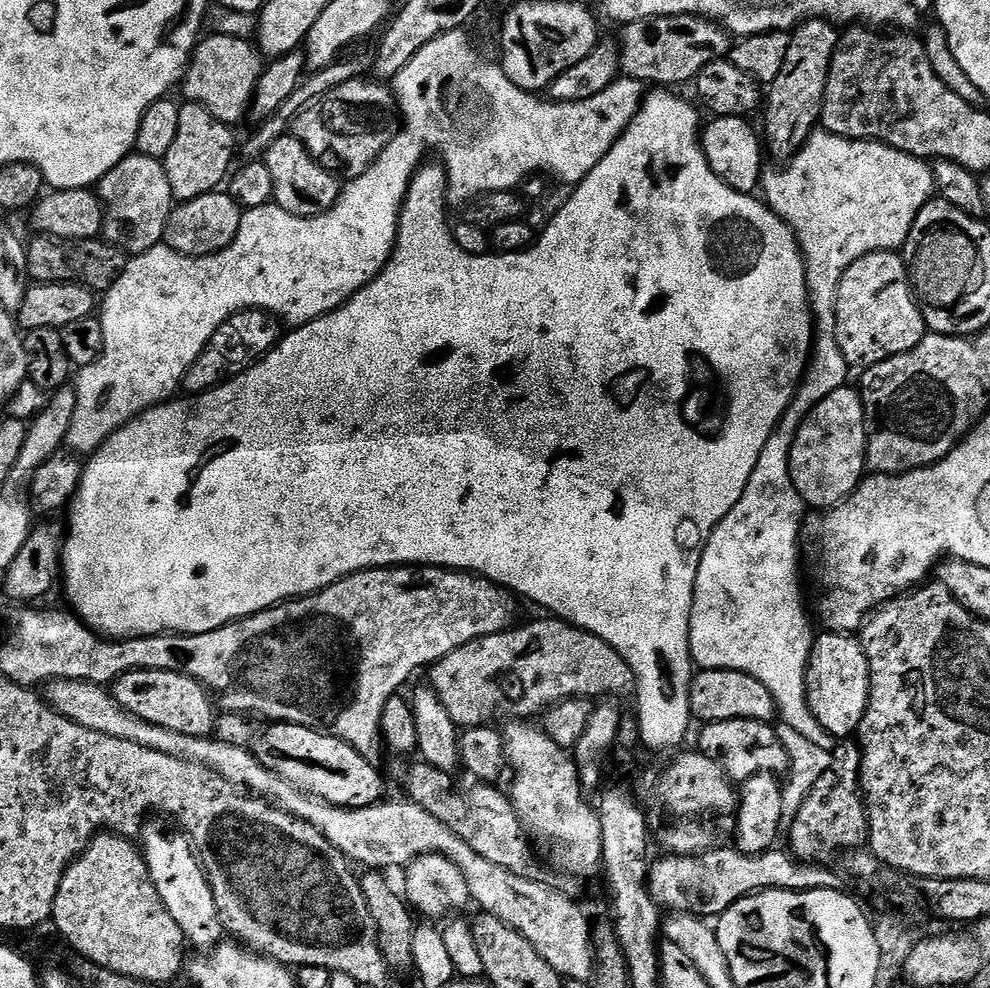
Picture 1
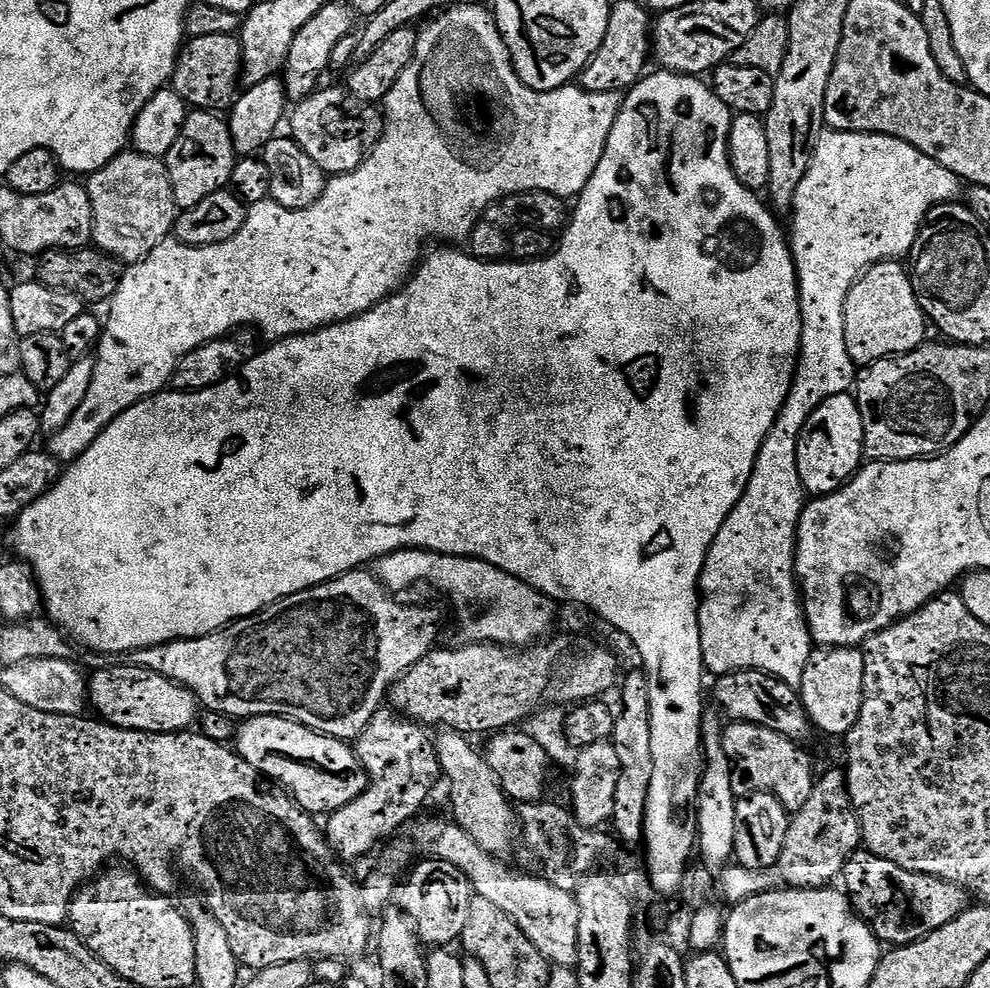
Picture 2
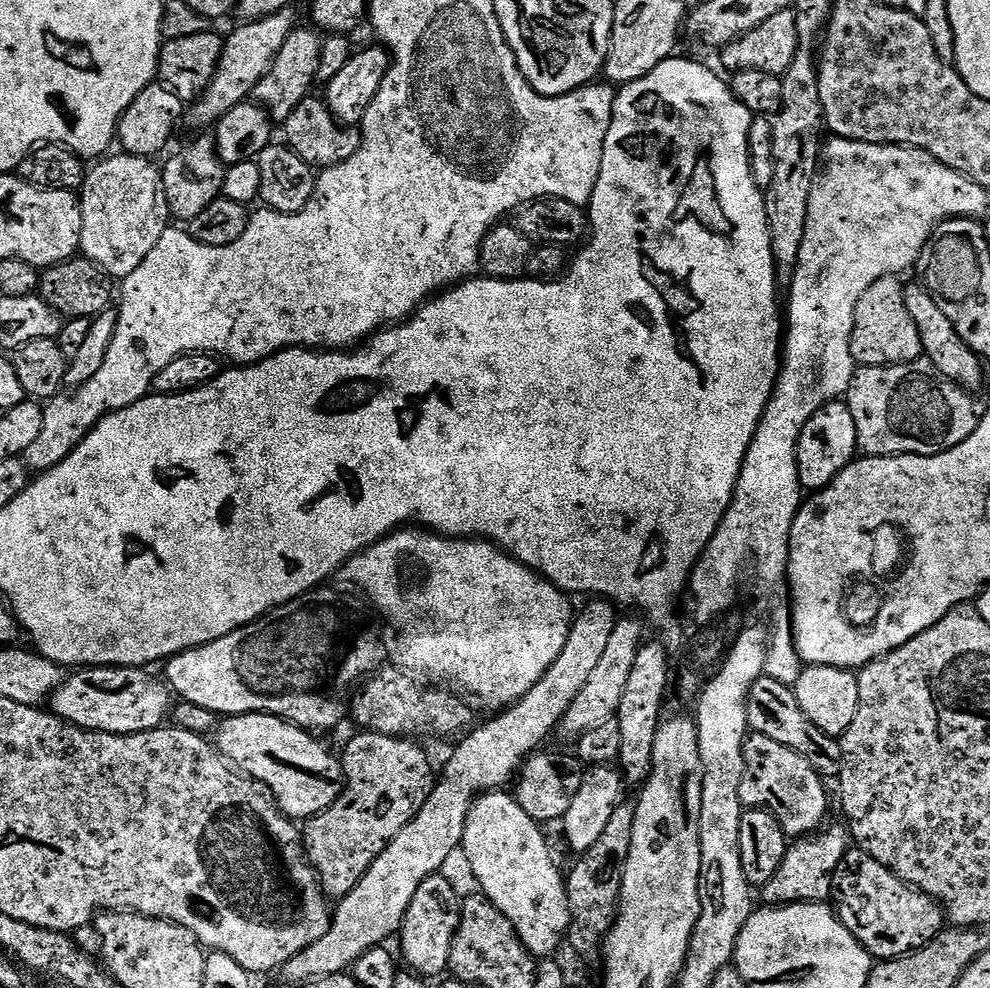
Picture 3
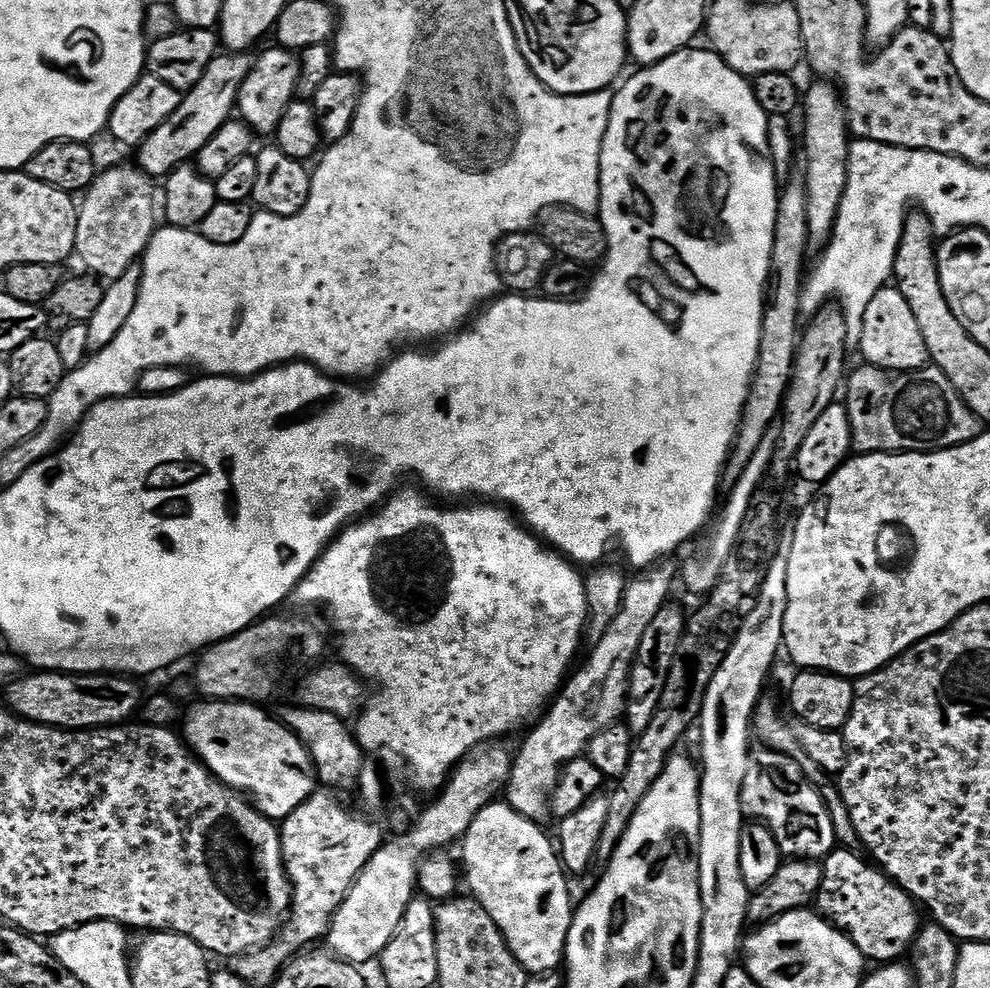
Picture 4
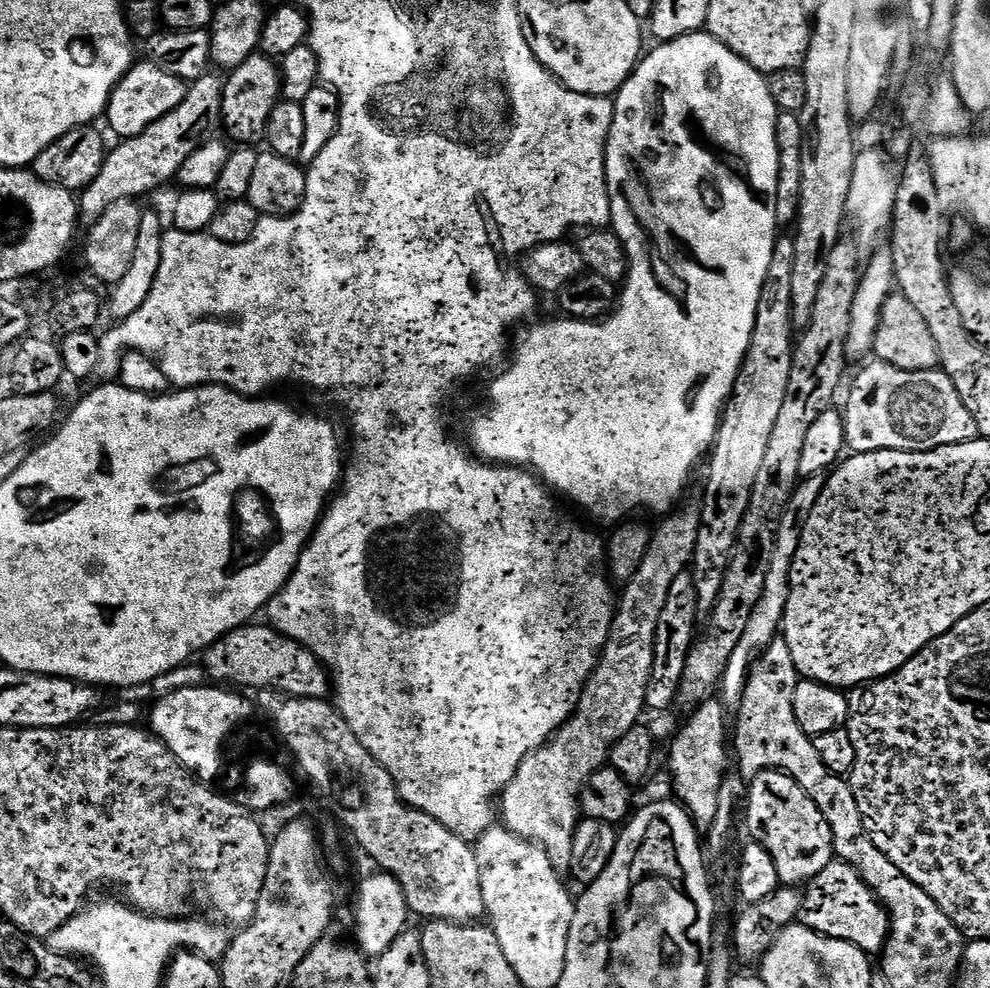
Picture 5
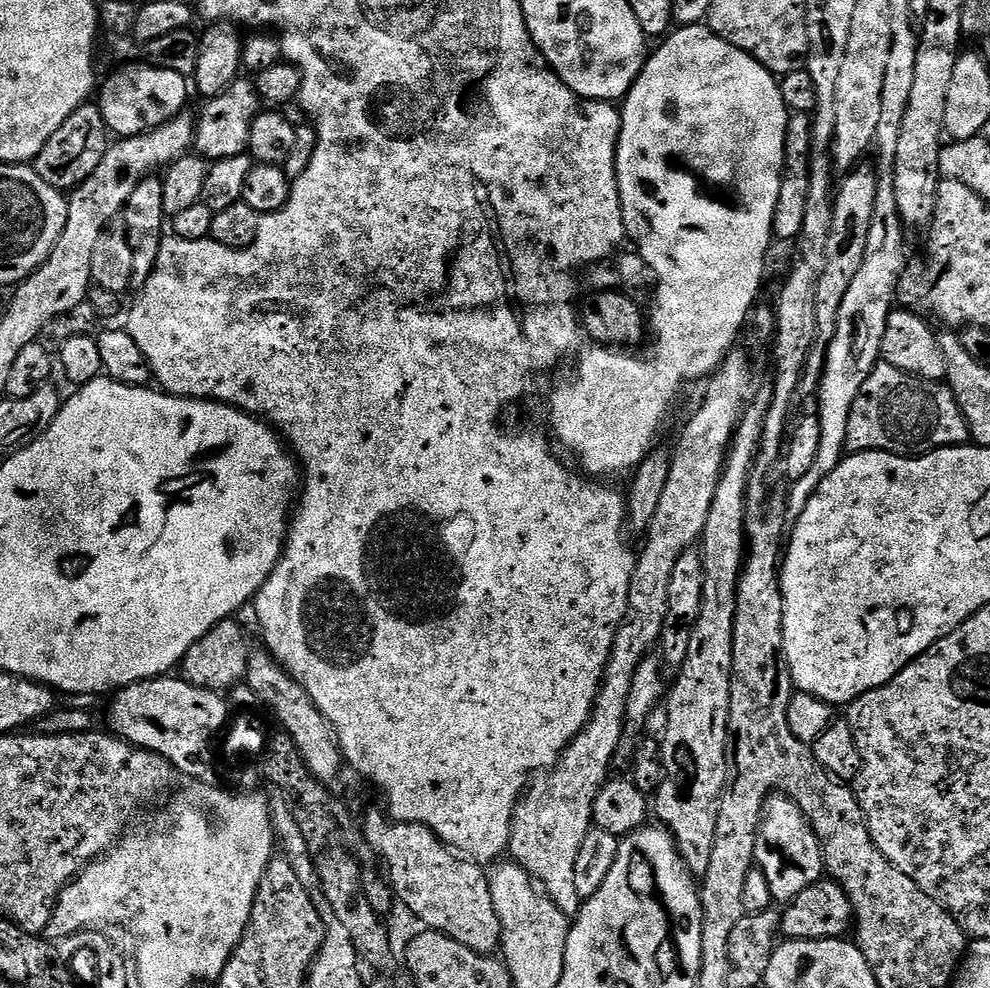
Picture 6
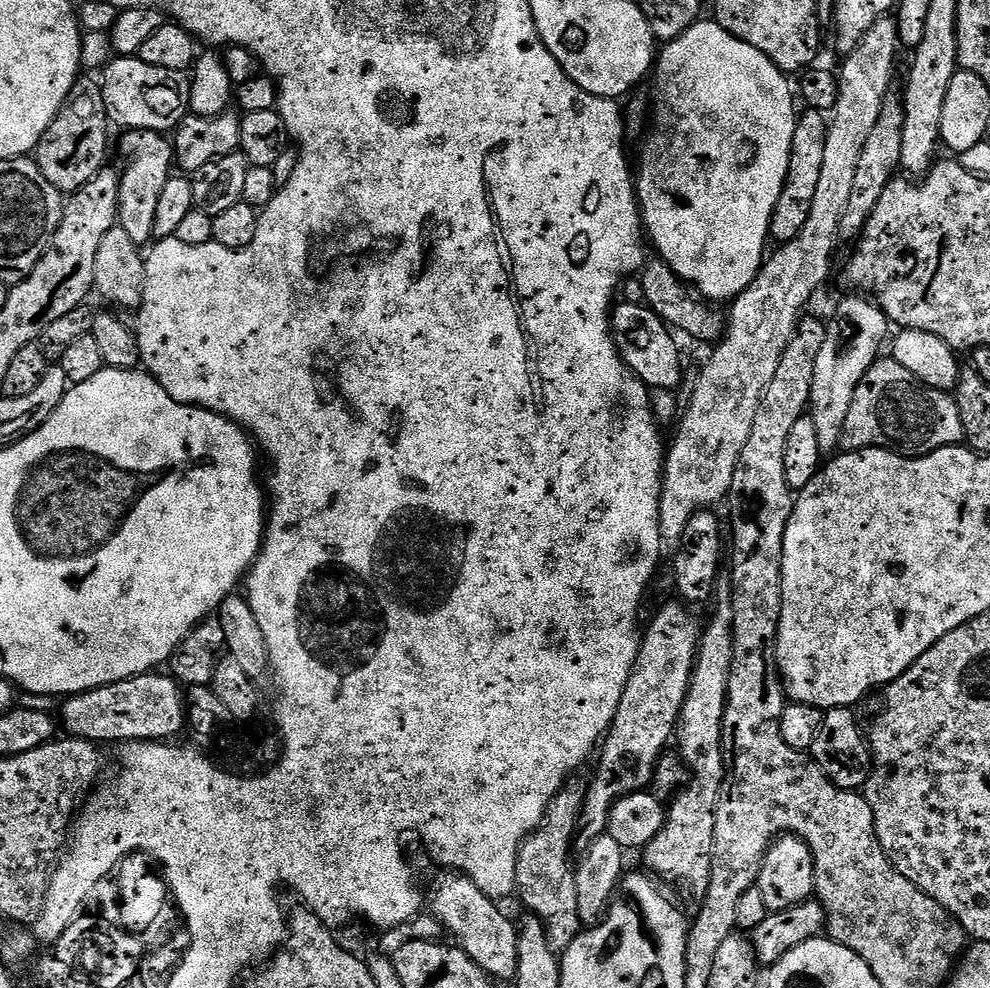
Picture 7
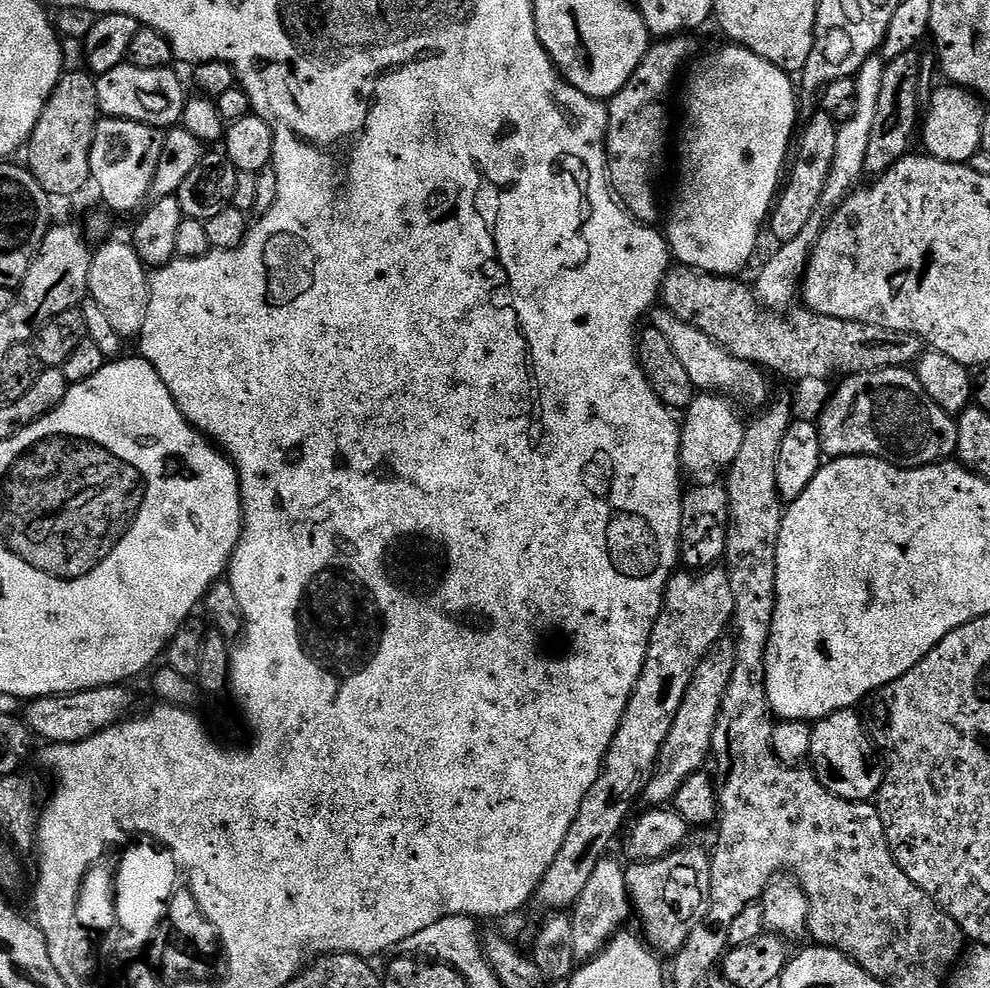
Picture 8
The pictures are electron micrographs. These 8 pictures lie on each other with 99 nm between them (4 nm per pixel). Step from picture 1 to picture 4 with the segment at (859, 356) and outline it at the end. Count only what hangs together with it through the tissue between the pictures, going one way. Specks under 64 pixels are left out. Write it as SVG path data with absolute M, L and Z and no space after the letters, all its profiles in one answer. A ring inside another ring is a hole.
M885 286L870 298L870 306L862 313L860 324L860 352L874 368L885 368L891 372L918 372L929 363L926 342L910 302L894 286Z

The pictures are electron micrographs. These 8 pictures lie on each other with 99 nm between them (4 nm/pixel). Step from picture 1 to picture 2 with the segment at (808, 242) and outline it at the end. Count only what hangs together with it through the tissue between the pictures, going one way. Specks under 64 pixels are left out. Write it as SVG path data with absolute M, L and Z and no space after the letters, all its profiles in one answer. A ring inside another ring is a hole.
M825 130L820 133L816 149L812 155L810 170L806 170L806 178L798 185L798 194L794 194L794 202L790 209L792 215L792 232L790 228L790 247L792 249L792 261L796 267L796 280L800 291L800 317L802 318L802 332L800 338L800 359L796 362L796 377L792 379L792 385L788 391L788 397L784 405L780 407L778 418L774 426L770 426L770 434L762 442L758 450L758 458L754 462L754 470L750 474L750 482L742 494L740 501L734 506L734 510L722 522L722 530L714 538L714 542L708 551L708 557L704 560L704 568L700 571L700 583L698 595L700 597L700 641L702 642L702 658L704 667L713 677L727 676L729 672L765 672L768 676L778 678L789 684L791 688L799 689L802 682L802 670L806 670L806 662L810 662L810 654L814 647L812 635L808 632L808 622L804 618L804 605L796 578L796 531L800 525L800 515L804 512L806 493L802 482L798 478L798 438L802 434L802 426L822 406L825 396L837 396L843 392L851 393L854 381L858 375L858 365L850 358L846 350L846 322L844 321L844 307L850 290L856 284L856 280L865 270L873 265L880 264L883 260L903 261L907 252L911 253L916 247L916 237L920 235L922 225L928 219L928 211L940 204L951 204L961 195L962 181L955 176L946 166L934 162L922 150L914 150L910 142L902 142L898 138L890 138L882 134L870 134L869 132L833 132Z

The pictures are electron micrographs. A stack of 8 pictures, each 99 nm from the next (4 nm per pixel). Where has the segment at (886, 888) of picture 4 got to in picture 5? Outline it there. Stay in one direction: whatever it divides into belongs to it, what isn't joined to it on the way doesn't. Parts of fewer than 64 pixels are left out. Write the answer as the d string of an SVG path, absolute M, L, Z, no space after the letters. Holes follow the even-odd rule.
M839 858L832 859L807 881L802 892L802 910L798 922L803 928L814 930L832 940L850 942L865 954L883 953L884 943L888 941L888 911L872 893L870 886L866 886L858 870Z

